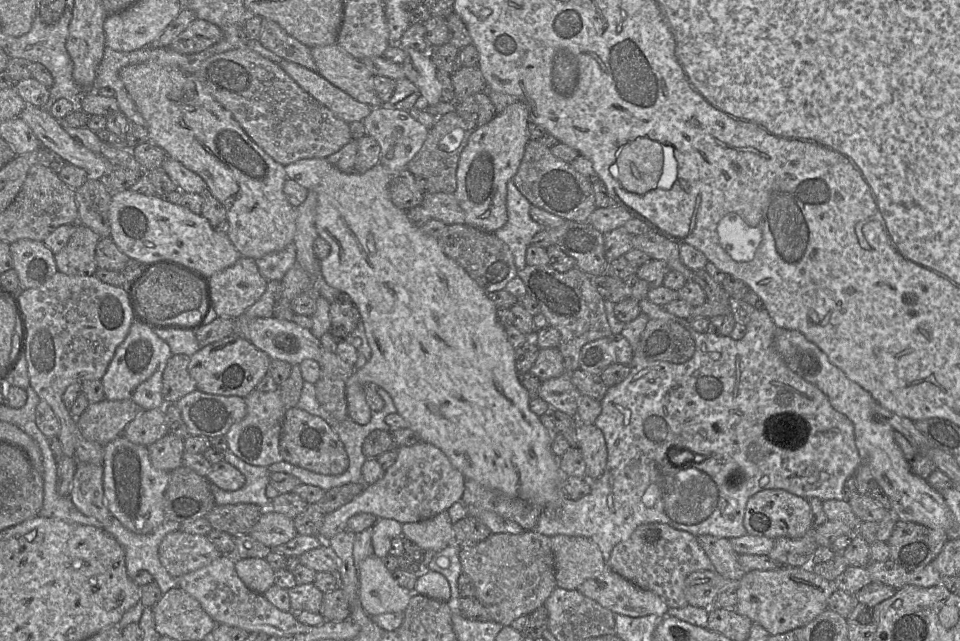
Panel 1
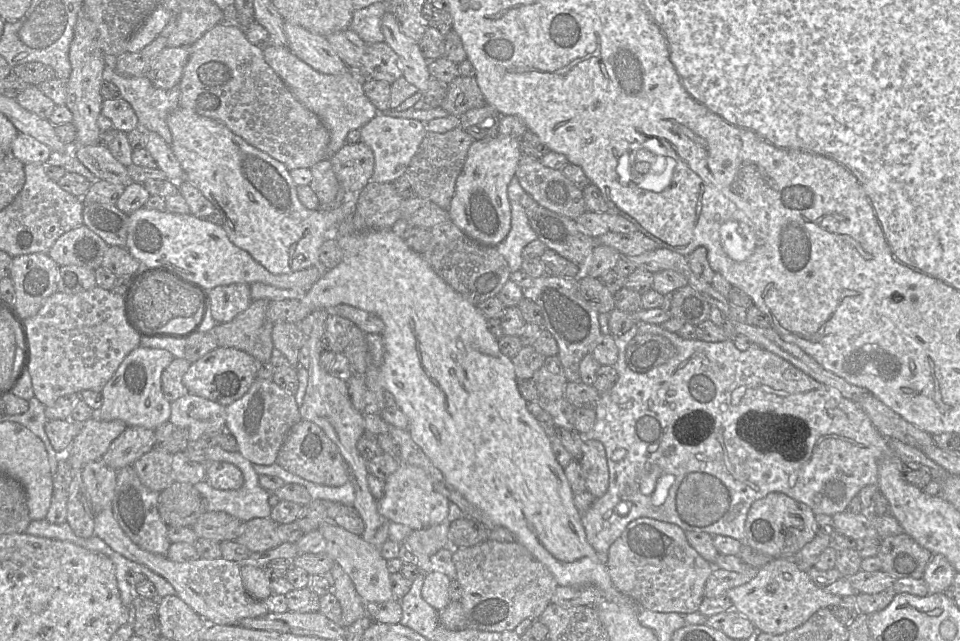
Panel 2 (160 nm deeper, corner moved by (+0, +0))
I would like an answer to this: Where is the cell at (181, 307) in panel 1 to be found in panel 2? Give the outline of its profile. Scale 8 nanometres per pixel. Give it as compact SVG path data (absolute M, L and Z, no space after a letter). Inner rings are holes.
M151 272L140 278L125 299L127 315L147 334L186 333L198 321L201 309L202 296L197 289L163 272Z

